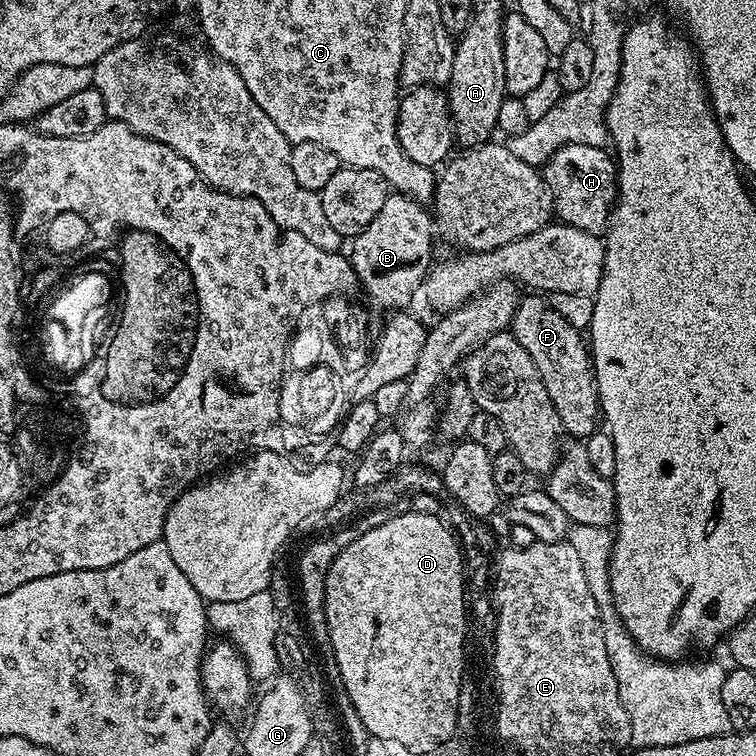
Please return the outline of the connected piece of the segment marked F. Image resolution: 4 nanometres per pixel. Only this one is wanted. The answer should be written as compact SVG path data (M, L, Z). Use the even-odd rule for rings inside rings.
M528 295L521 299L518 310L514 310L511 334L522 350L530 354L534 366L538 366L546 394L550 394L550 402L554 402L554 410L558 410L561 429L583 442L595 434L602 424L600 395L596 389L596 373L589 345L585 337L584 340L580 337L583 336L581 329L570 326L570 322L566 322L566 318L562 318L562 314L558 314L558 310L554 310L543 295Z

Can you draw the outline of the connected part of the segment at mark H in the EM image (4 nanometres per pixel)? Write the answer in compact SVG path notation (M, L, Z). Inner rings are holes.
M567 144L542 166L544 184L552 195L555 215L563 223L600 236L610 223L610 213L618 199L616 161L607 147Z

